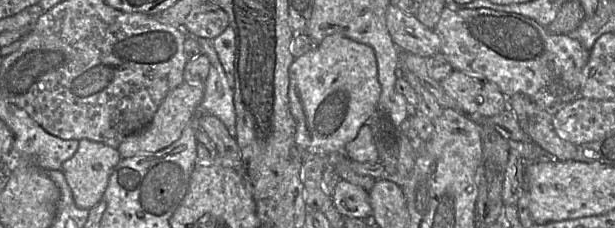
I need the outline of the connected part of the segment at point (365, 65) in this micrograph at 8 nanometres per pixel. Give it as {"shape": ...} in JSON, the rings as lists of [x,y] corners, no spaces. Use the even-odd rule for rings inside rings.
{"shape":[[[339,33],[326,36],[309,52],[295,58],[289,68],[289,103],[296,121],[295,141],[308,152],[344,152],[347,143],[354,140],[362,125],[374,112],[381,94],[374,50],[366,44],[351,40]]]}

